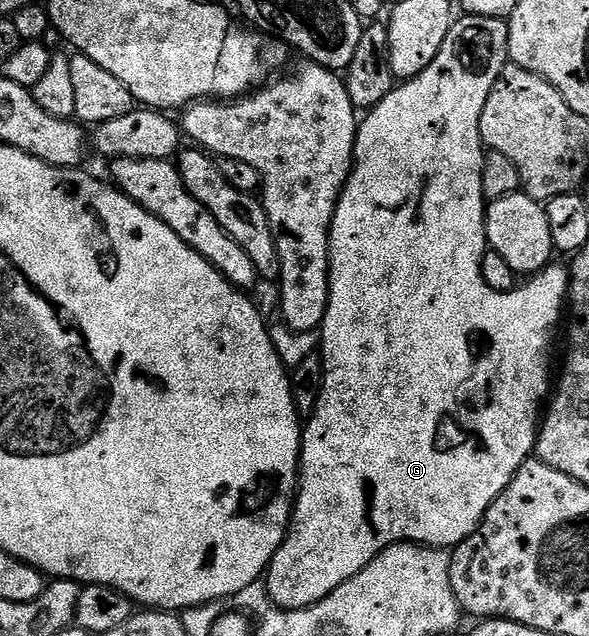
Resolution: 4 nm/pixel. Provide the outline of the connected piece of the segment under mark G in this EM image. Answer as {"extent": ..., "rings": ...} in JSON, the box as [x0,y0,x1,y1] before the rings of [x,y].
{"extent":[265,17,571,611],"rings":[[[463,17],[460,20],[460,23],[459,20],[452,22],[449,37],[445,37],[445,41],[441,45],[437,57],[429,65],[429,69],[425,69],[417,77],[396,85],[389,93],[389,97],[385,97],[385,101],[381,101],[381,105],[372,107],[370,111],[362,116],[355,133],[355,164],[351,167],[351,175],[348,177],[347,184],[343,187],[341,197],[337,201],[337,209],[331,222],[331,240],[329,241],[329,265],[331,266],[331,271],[329,272],[329,305],[325,309],[325,317],[323,318],[321,328],[323,387],[319,391],[317,405],[313,409],[313,413],[306,420],[303,429],[303,448],[299,451],[299,485],[291,513],[291,525],[287,528],[287,536],[281,545],[281,549],[277,549],[271,566],[265,572],[267,592],[271,594],[271,601],[276,607],[284,611],[296,611],[302,607],[314,607],[326,595],[331,595],[333,589],[345,585],[345,581],[349,581],[349,577],[361,573],[361,569],[365,569],[365,565],[369,565],[369,561],[373,561],[373,557],[377,557],[394,543],[422,543],[425,547],[437,547],[440,549],[455,548],[458,543],[465,541],[477,530],[480,521],[485,517],[485,513],[493,505],[493,501],[497,501],[497,497],[507,488],[509,481],[513,481],[517,469],[521,469],[521,465],[525,460],[532,458],[535,450],[535,440],[539,437],[541,412],[544,410],[545,400],[548,398],[549,392],[553,387],[551,342],[555,339],[555,330],[559,327],[559,318],[562,315],[564,318],[565,315],[565,304],[568,302],[571,290],[571,272],[566,266],[559,267],[555,271],[555,280],[552,283],[547,279],[543,279],[544,277],[539,277],[534,280],[534,283],[536,282],[535,287],[520,286],[513,291],[494,291],[493,289],[489,289],[489,285],[485,285],[485,277],[481,277],[481,261],[483,260],[483,254],[489,248],[487,245],[487,203],[483,198],[483,190],[481,189],[481,173],[483,172],[485,148],[483,138],[479,132],[479,122],[481,121],[481,109],[485,109],[485,101],[489,97],[489,93],[493,89],[497,77],[503,72],[503,68],[509,62],[507,53],[507,24],[501,19],[472,19],[470,17]]]}

